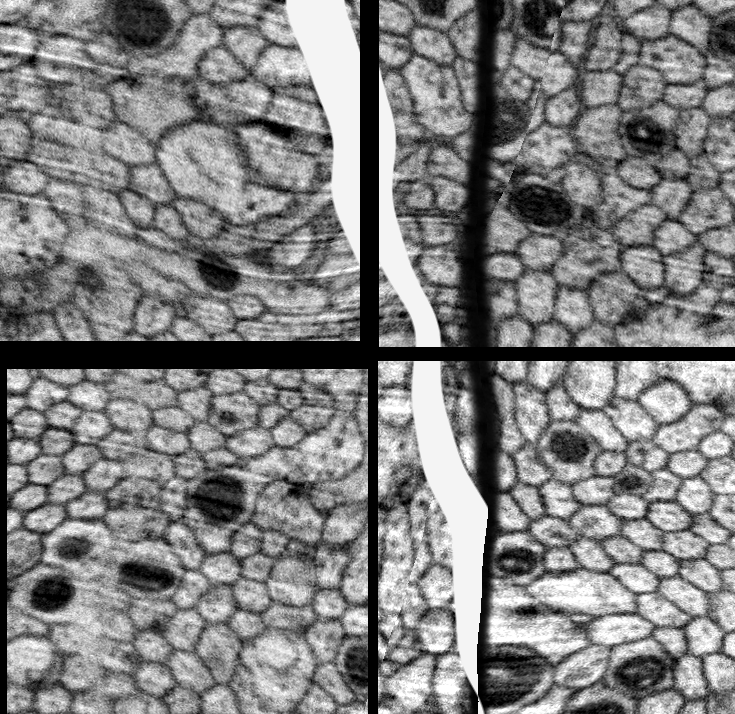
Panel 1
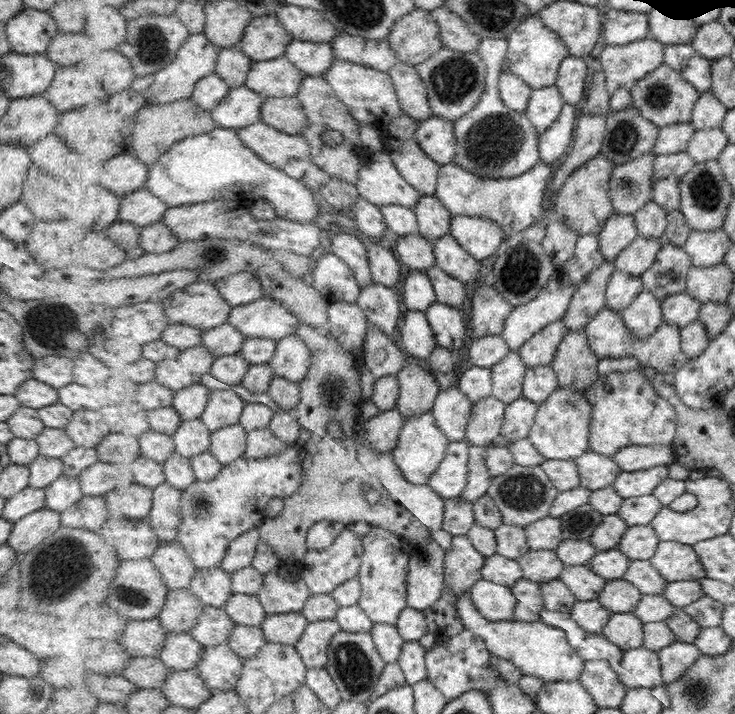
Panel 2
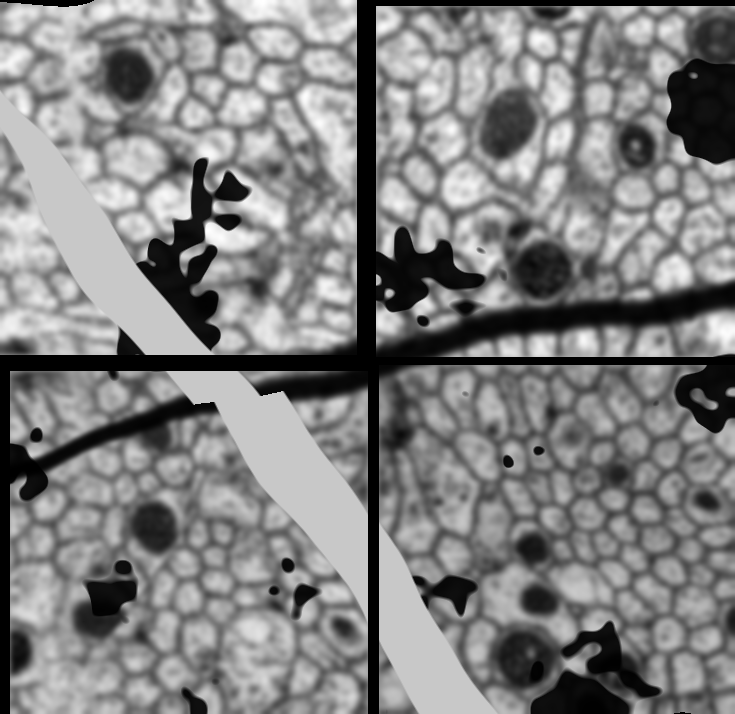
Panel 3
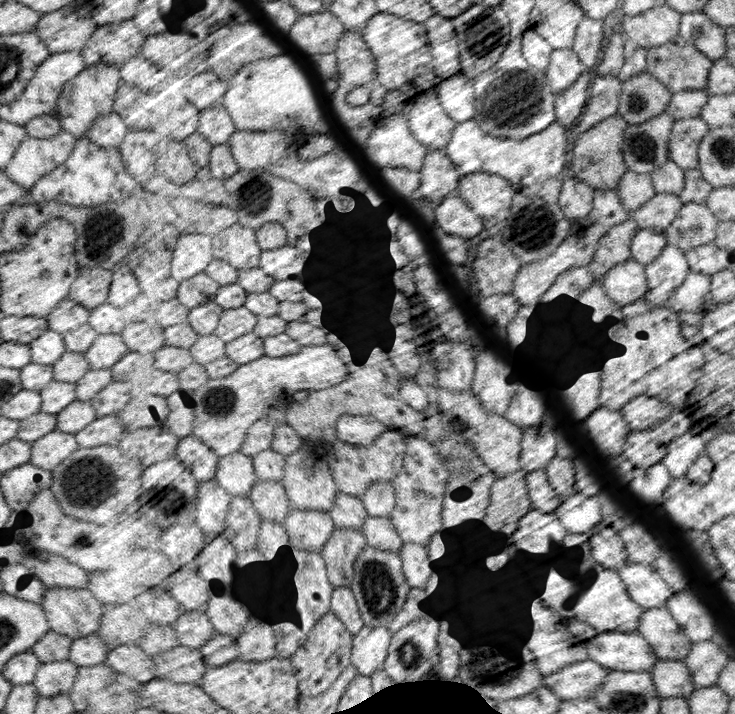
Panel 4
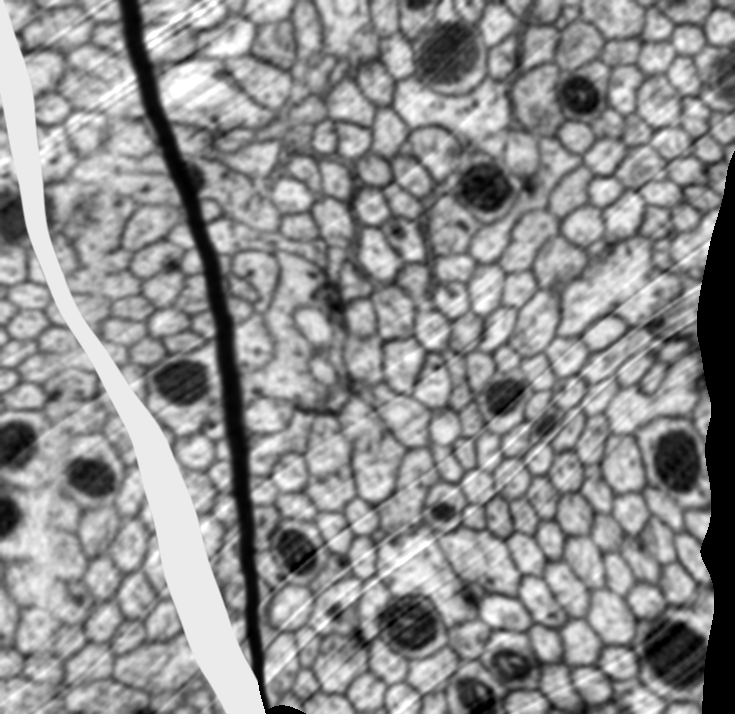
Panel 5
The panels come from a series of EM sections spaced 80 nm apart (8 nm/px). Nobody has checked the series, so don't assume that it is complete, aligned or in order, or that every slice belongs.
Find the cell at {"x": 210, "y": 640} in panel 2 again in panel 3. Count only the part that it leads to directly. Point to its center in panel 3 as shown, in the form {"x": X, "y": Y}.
{"x": 191, "y": 599}

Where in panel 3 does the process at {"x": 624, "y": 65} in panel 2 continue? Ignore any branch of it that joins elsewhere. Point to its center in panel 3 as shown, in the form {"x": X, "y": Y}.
{"x": 643, "y": 31}

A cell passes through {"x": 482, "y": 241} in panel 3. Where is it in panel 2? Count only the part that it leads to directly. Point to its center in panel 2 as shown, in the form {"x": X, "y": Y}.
{"x": 483, "y": 239}

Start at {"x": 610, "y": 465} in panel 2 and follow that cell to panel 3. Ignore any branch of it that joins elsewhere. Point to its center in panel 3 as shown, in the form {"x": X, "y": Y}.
{"x": 627, "y": 406}

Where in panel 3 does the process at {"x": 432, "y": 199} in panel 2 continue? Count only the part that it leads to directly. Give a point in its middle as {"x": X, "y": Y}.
{"x": 434, "y": 228}

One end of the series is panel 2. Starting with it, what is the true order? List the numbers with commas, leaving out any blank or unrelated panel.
2, 4, 5, 1, 3

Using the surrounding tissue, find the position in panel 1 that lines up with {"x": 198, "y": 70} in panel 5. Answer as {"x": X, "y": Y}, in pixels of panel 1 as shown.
{"x": 214, "y": 135}

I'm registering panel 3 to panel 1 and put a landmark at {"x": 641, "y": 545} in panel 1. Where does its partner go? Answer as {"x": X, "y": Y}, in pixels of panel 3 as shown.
{"x": 623, "y": 539}

